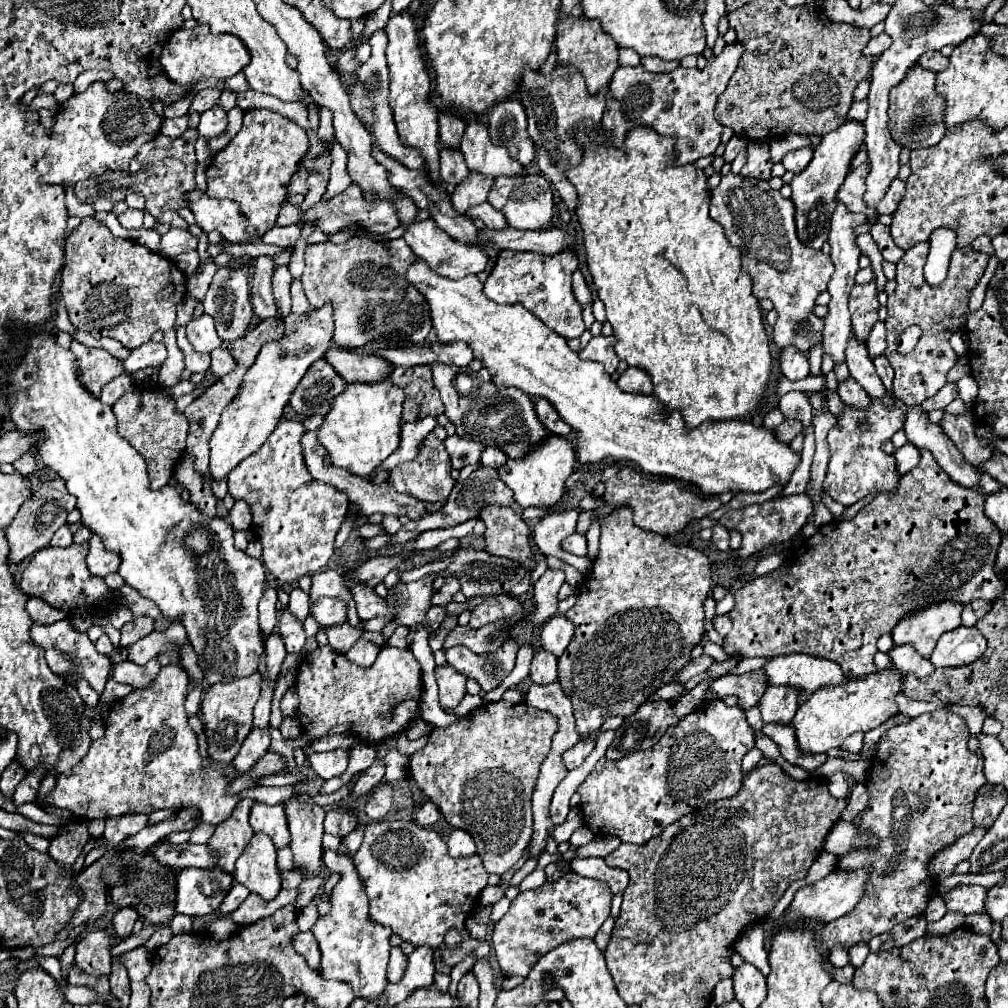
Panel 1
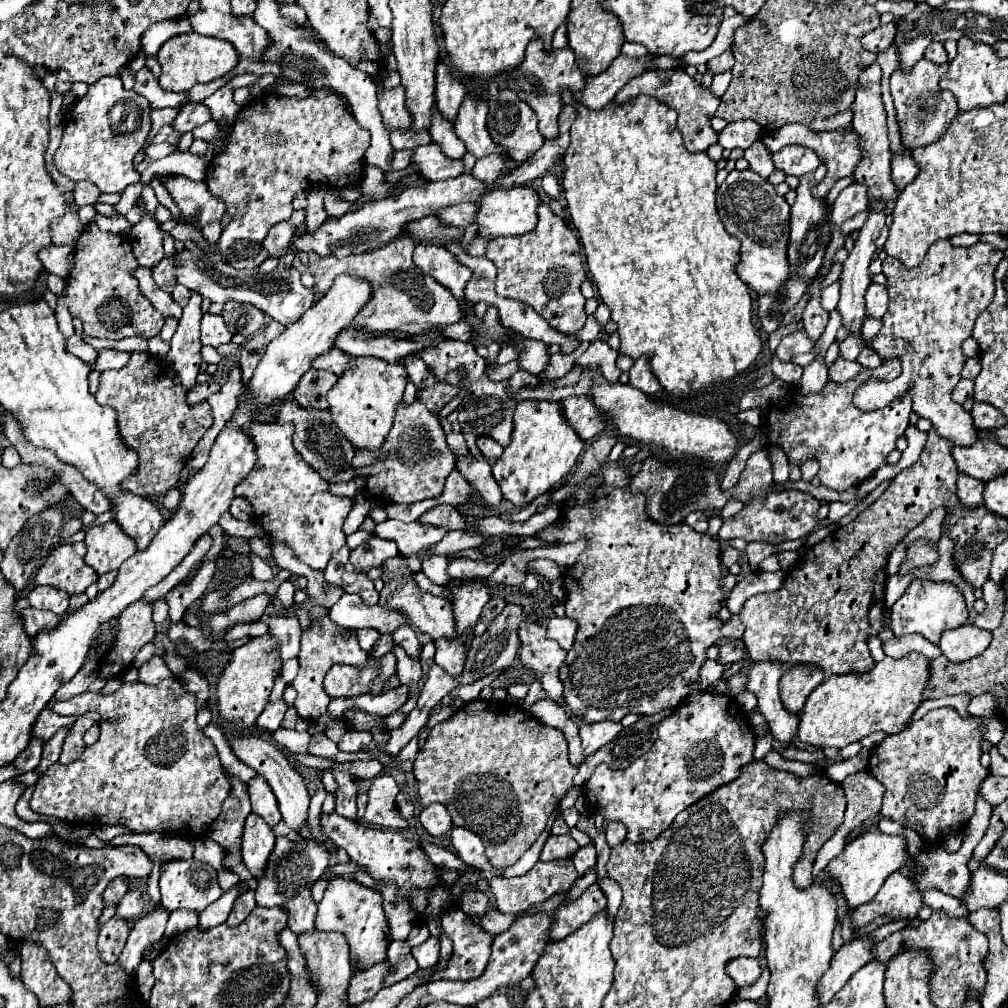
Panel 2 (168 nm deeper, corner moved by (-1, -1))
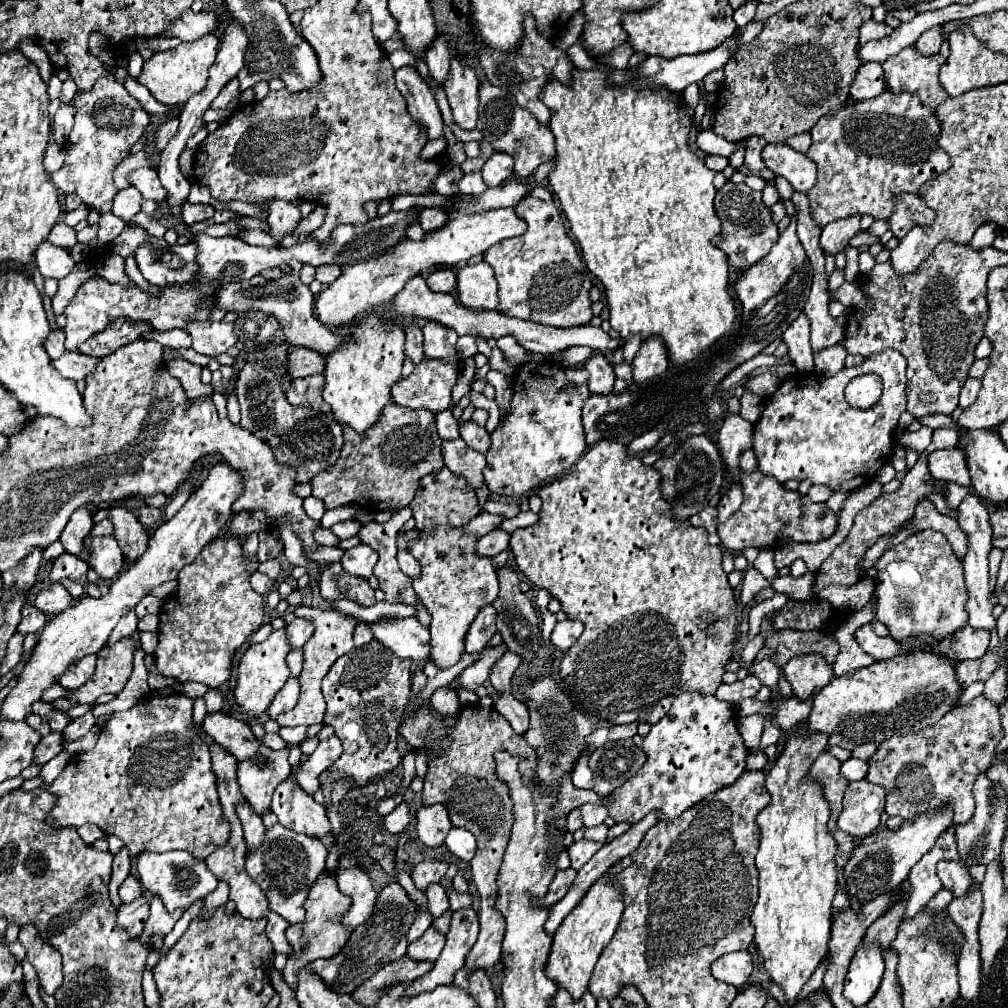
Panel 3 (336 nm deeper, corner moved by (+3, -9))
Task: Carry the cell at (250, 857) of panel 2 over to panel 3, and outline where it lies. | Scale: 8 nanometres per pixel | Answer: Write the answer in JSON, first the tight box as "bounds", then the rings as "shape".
{"bounds":[235,802,265,848],"shape":[[[239,802],[235,806],[235,812],[243,824],[243,832],[245,832],[245,842],[247,842],[247,848],[259,848],[259,844],[263,842],[263,836],[265,836],[265,826],[263,826],[263,820],[257,812],[253,812],[251,804],[249,802]]]}

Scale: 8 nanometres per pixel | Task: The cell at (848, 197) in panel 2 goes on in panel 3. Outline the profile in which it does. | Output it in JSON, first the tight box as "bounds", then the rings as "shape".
{"bounds":[821,216,861,254],"shape":[[[851,216],[851,218],[843,218],[843,220],[835,220],[827,226],[823,226],[823,234],[821,234],[821,250],[825,254],[837,254],[841,250],[847,248],[849,238],[859,230],[859,220],[861,216]]]}

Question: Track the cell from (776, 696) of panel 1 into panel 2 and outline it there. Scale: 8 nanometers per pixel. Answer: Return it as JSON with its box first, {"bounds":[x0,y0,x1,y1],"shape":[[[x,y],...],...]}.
{"bounds":[779,664,823,714],"shape":[[[803,664],[803,668],[795,668],[795,672],[785,672],[779,682],[779,694],[785,710],[799,714],[811,690],[815,690],[823,680],[823,670],[815,664]]]}

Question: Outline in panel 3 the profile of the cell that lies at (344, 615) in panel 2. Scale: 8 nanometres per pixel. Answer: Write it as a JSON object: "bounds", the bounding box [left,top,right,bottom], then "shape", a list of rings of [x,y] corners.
{"bounds":[369,618,429,662],"shape":[[[399,618],[393,622],[377,620],[369,624],[375,638],[391,648],[399,658],[423,662],[429,658],[429,632],[417,618]]]}

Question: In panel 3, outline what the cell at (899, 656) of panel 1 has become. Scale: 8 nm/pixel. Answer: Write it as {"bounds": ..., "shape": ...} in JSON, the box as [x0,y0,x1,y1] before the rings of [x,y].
{"bounds":[855,624,915,660],"shape":[[[865,624],[865,626],[857,628],[855,640],[857,640],[857,644],[859,644],[867,654],[871,654],[875,660],[891,660],[891,658],[895,658],[895,656],[899,656],[899,654],[907,654],[907,652],[915,650],[915,648],[905,648],[903,644],[895,642],[891,636],[885,636],[885,638],[877,636],[877,634],[873,632],[871,624]]]}

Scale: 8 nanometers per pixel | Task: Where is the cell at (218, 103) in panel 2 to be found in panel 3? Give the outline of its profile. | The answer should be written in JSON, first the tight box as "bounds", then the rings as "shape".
{"bounds":[211,78,239,108],"shape":[[[233,78],[233,80],[229,80],[225,86],[223,86],[223,90],[219,92],[219,96],[213,100],[213,104],[211,104],[211,108],[225,108],[235,96],[239,94],[239,80],[237,78]]]}

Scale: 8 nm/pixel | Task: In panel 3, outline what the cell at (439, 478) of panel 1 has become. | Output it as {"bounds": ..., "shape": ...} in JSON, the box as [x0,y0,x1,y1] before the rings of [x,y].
{"bounds":[311,402,443,510],"shape":[[[389,402],[381,410],[379,420],[365,434],[357,434],[353,428],[343,426],[341,454],[333,466],[311,478],[311,494],[323,500],[327,510],[345,504],[363,504],[371,510],[399,510],[411,504],[419,478],[443,466],[435,414]]]}

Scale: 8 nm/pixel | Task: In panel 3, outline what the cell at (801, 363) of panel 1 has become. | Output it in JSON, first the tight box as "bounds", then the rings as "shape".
{"bounds":[783,314,813,372],"shape":[[[801,314],[785,332],[783,342],[789,346],[789,356],[799,372],[811,372],[813,370],[813,352],[809,342],[809,320],[805,314]]]}

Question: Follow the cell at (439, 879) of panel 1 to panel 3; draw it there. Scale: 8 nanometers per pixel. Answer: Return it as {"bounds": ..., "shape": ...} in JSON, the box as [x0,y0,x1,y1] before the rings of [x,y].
{"bounds":[271,778,331,838],"shape":[[[287,778],[275,788],[271,810],[277,814],[279,822],[295,832],[325,838],[331,834],[331,826],[325,814],[325,806],[317,804],[303,788]]]}

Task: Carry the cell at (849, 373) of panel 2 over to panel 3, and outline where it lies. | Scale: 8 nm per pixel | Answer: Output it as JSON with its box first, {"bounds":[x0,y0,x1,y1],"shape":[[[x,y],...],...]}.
{"bounds":[815,344,847,376],"shape":[[[835,344],[831,348],[823,348],[821,352],[815,352],[815,372],[823,374],[823,376],[833,376],[835,372],[843,370],[843,360],[847,356],[845,346]]]}

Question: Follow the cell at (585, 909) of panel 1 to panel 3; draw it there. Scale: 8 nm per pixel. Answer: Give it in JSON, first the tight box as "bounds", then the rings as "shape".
{"bounds":[407,908,479,994],"shape":[[[463,908],[453,912],[451,928],[449,928],[449,940],[441,952],[441,956],[435,962],[435,968],[415,980],[407,988],[407,994],[419,994],[427,992],[439,984],[451,984],[455,972],[461,968],[461,962],[465,962],[467,952],[473,948],[479,936],[479,916],[473,908]]]}

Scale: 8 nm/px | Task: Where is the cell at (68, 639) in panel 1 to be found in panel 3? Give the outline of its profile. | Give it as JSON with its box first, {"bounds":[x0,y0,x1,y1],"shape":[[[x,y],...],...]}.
{"bounds":[17,604,47,634],"shape":[[[25,604],[23,608],[21,608],[21,622],[19,622],[19,626],[17,626],[17,630],[21,632],[21,634],[31,634],[31,632],[39,632],[45,624],[47,624],[47,616],[41,612],[41,610],[37,610],[33,604]]]}

